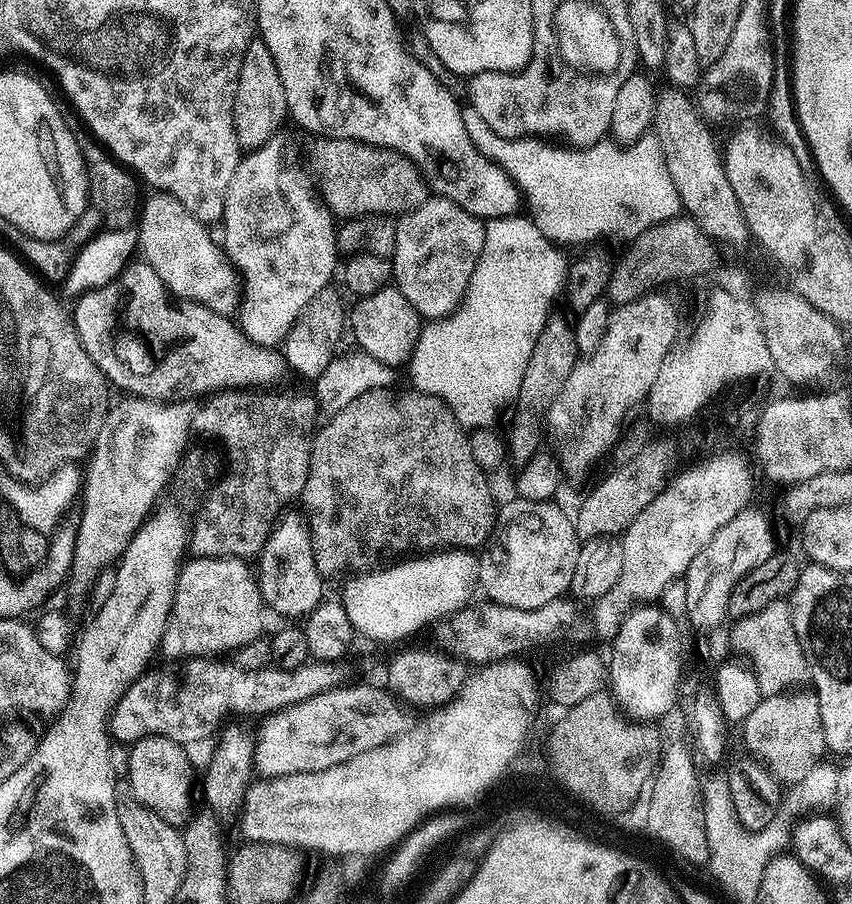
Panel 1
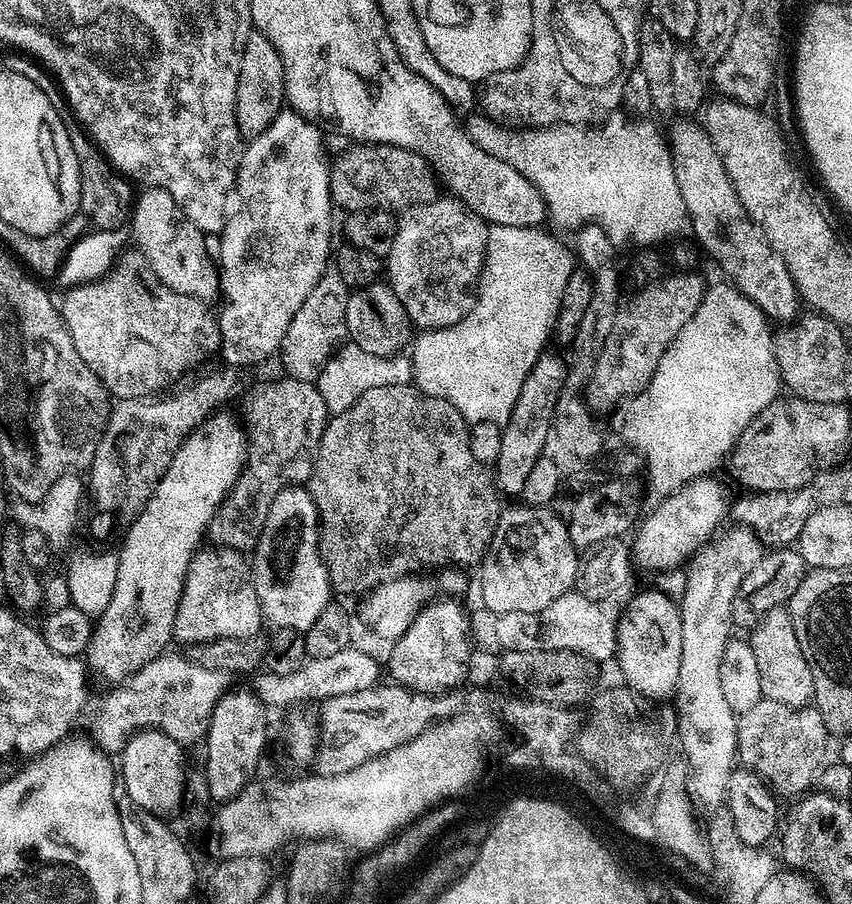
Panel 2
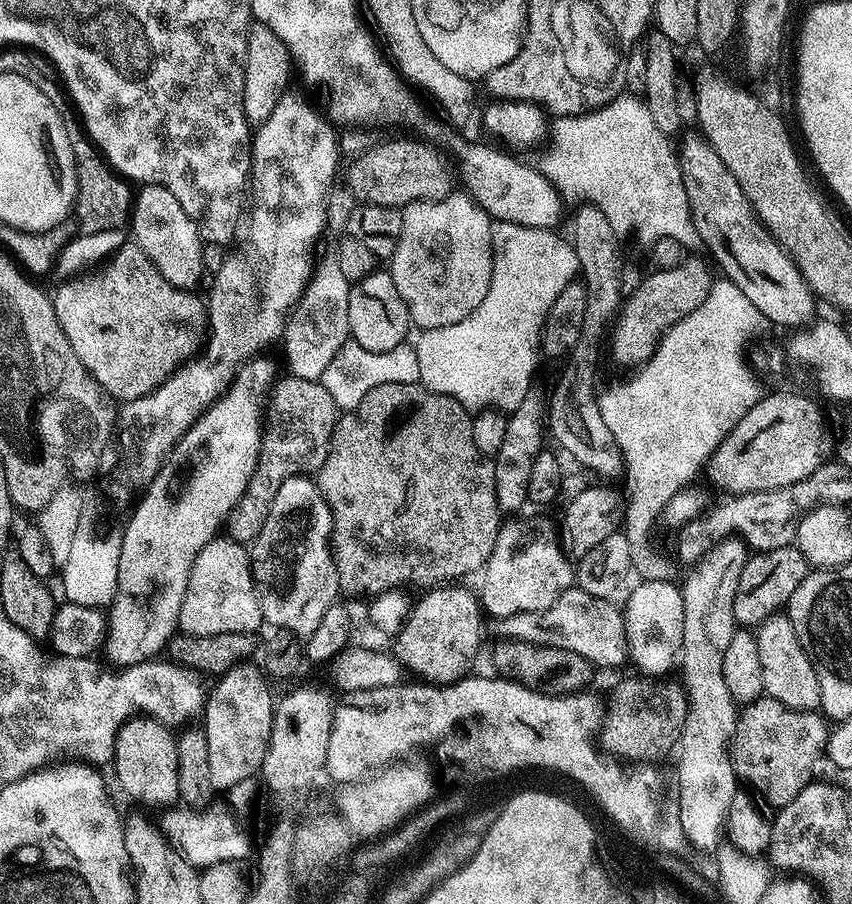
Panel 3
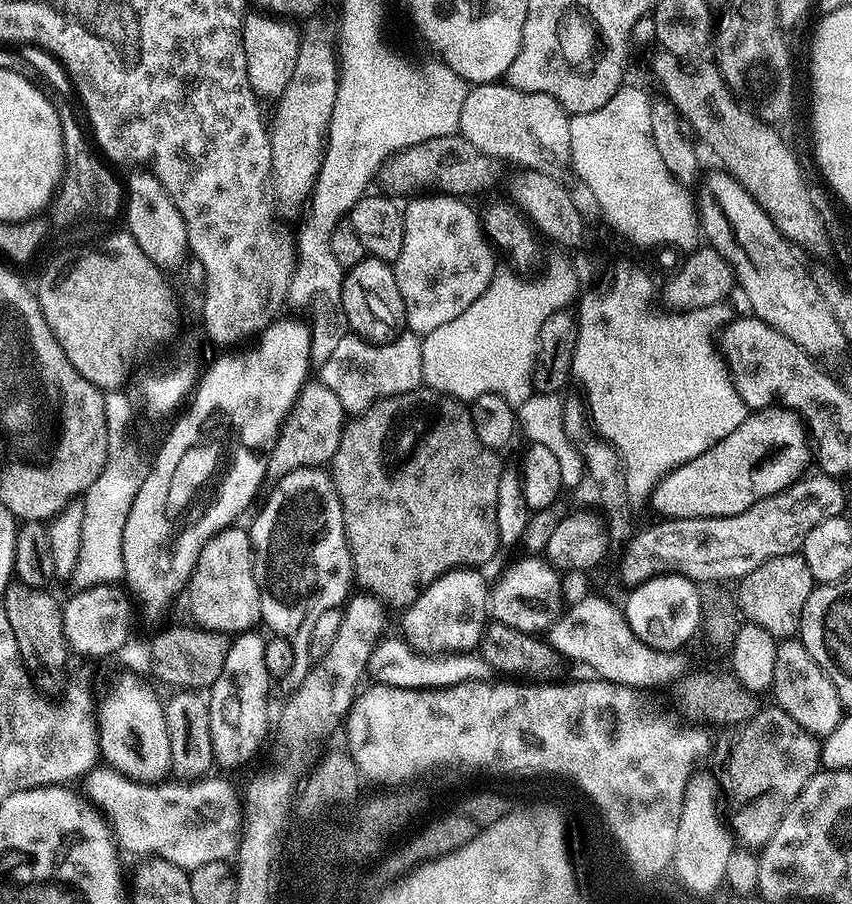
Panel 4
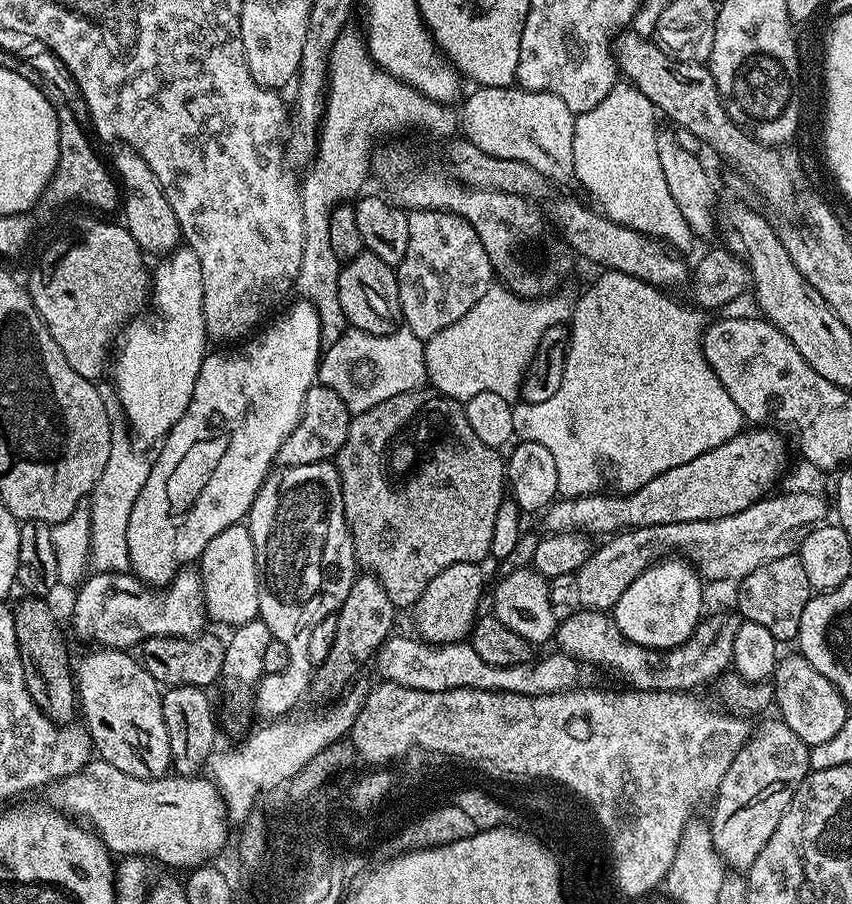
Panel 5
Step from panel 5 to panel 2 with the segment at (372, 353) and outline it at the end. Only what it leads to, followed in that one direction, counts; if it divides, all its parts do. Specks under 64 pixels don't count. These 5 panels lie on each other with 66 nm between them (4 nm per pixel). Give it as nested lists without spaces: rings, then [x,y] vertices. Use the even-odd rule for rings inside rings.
[[[351,342],[333,352],[326,362],[322,374],[314,381],[318,394],[322,394],[322,402],[326,402],[326,410],[332,416],[342,414],[366,394],[366,390],[374,390],[374,386],[394,386],[406,384],[412,380],[412,361],[407,355],[379,356],[369,354]]]

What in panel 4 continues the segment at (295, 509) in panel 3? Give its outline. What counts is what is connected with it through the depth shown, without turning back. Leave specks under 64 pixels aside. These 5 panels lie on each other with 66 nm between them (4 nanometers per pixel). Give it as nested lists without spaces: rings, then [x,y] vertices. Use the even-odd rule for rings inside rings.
[[[323,467],[299,468],[286,474],[271,485],[272,493],[252,520],[250,535],[256,565],[256,581],[260,587],[260,607],[263,619],[268,620],[271,631],[282,634],[291,642],[297,653],[308,650],[308,635],[314,622],[331,608],[339,608],[349,599],[348,583],[354,580],[352,552],[344,533],[344,511],[332,485],[332,477]]]

